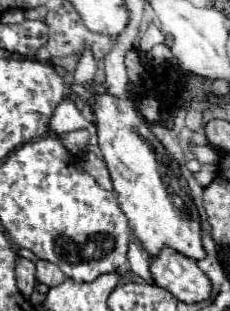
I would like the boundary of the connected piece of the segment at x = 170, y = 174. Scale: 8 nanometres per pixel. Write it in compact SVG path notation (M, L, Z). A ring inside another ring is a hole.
M95 86L93 112L97 118L97 146L111 172L119 208L127 216L135 240L139 240L149 256L157 256L163 248L173 248L193 260L205 258L201 218L193 204L187 180L181 176L173 156L157 142L151 126L141 118L135 102L113 98L105 86Z

